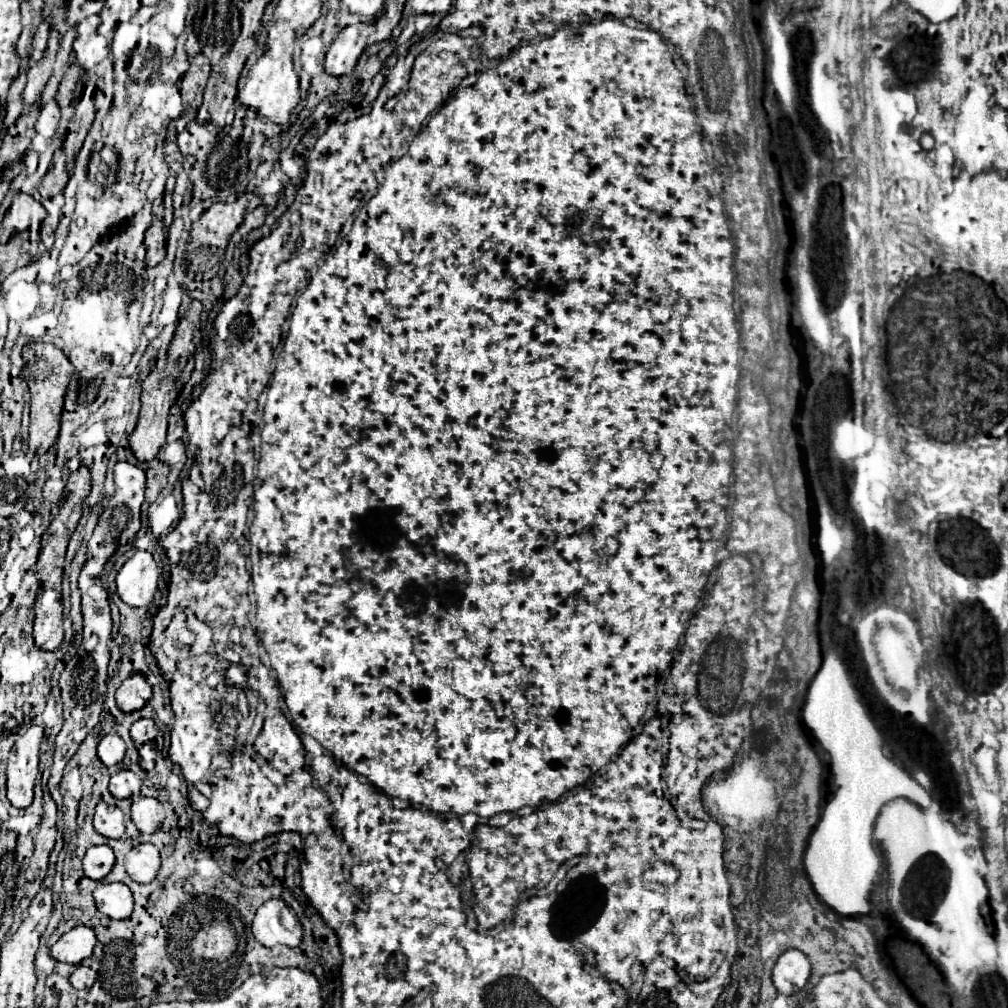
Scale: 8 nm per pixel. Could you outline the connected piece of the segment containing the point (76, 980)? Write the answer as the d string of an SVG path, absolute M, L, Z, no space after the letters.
M86 965L76 967L76 971L70 975L70 983L72 983L72 987L78 989L78 991L90 989L92 983L94 983L94 979L96 979L96 973L94 973L90 967L86 967Z

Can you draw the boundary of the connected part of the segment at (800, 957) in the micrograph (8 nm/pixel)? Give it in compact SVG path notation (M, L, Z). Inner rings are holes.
M790 949L782 953L774 965L772 981L780 995L794 995L810 979L810 961L802 951Z

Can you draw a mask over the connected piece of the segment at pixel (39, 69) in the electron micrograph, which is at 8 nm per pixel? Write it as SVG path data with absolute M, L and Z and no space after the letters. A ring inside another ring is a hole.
M50 27L50 41L48 41L46 51L44 51L44 57L38 63L34 63L32 69L28 71L28 83L26 83L26 89L22 93L26 105L36 101L38 93L44 89L46 81L50 79L54 57L56 57L56 51L58 51L58 41L60 41L58 29Z

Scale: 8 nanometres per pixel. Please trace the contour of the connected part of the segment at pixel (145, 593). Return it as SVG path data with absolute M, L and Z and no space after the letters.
M136 551L116 575L120 599L130 607L148 605L154 599L160 569L148 551Z

